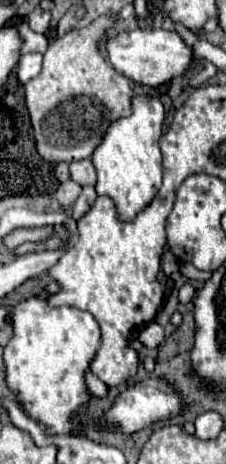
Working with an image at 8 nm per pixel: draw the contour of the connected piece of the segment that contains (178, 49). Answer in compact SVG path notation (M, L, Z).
M161 27L155 29L131 29L131 31L119 31L115 37L107 39L107 59L113 65L115 71L121 75L133 79L139 85L157 87L161 83L171 81L173 77L185 73L191 63L191 51L181 41L181 37L175 31L165 31Z

